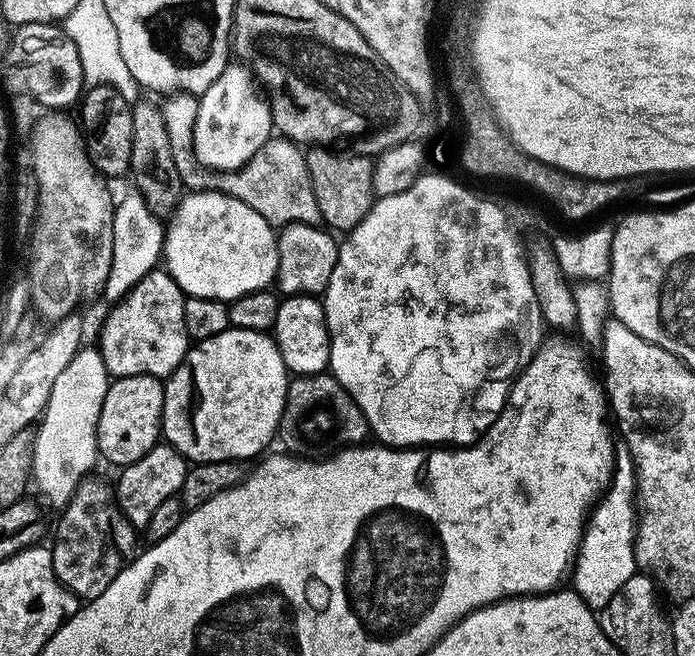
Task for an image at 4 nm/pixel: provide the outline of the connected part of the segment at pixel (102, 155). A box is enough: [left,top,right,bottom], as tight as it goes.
[78,84,134,177]

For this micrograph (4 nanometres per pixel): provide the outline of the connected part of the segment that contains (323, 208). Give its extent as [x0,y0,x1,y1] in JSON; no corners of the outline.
[306,151,377,234]

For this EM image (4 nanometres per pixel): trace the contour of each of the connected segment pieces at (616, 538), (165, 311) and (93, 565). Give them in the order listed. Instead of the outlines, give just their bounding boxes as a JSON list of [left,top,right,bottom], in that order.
[[570,447,638,610],[98,270,190,377],[50,478,137,601]]

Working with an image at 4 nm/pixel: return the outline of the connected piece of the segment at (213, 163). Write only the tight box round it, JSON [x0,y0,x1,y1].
[192,66,273,172]

